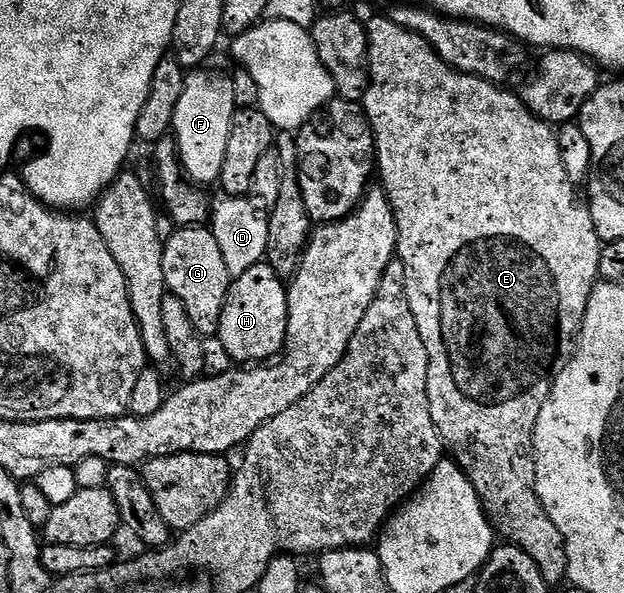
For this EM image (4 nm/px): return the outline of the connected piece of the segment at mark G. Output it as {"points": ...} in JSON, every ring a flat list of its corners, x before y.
{"points":[[209,227,178,228,165,243,164,250,164,282,169,295,180,298,188,316,192,318,192,326,203,338,217,337,220,330,220,318,224,314,224,302,228,298,232,278,228,274,228,265,224,262,224,254,220,251,220,242,216,242,213,231]]}

